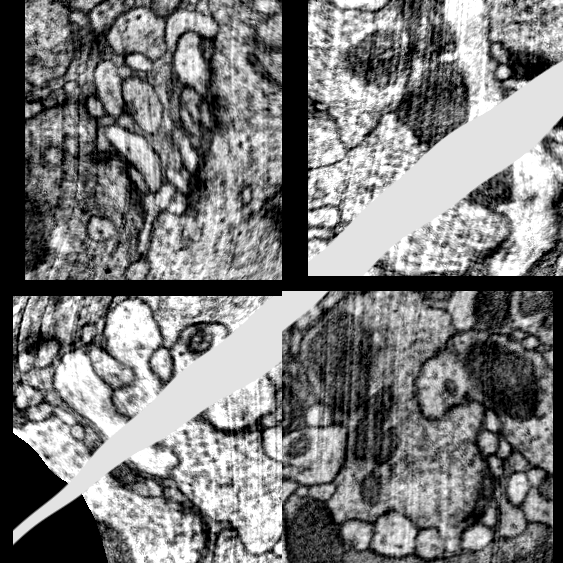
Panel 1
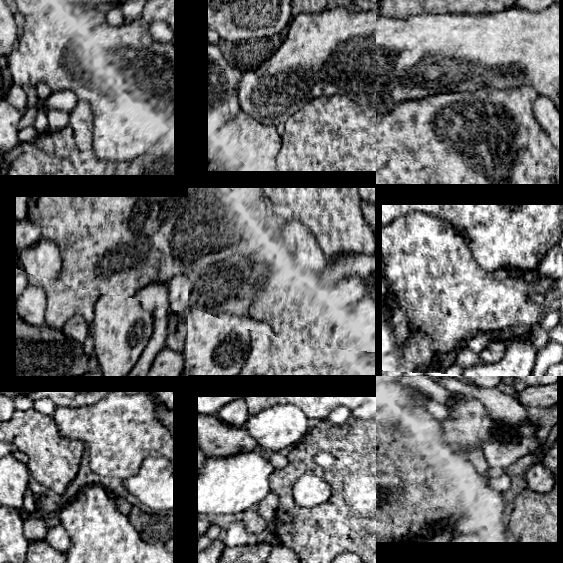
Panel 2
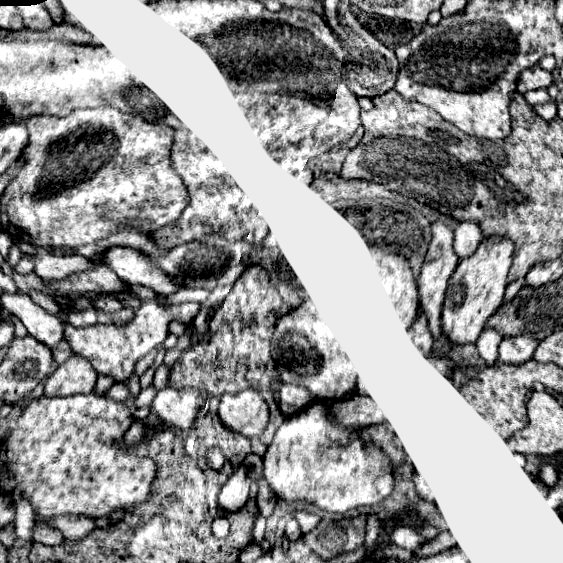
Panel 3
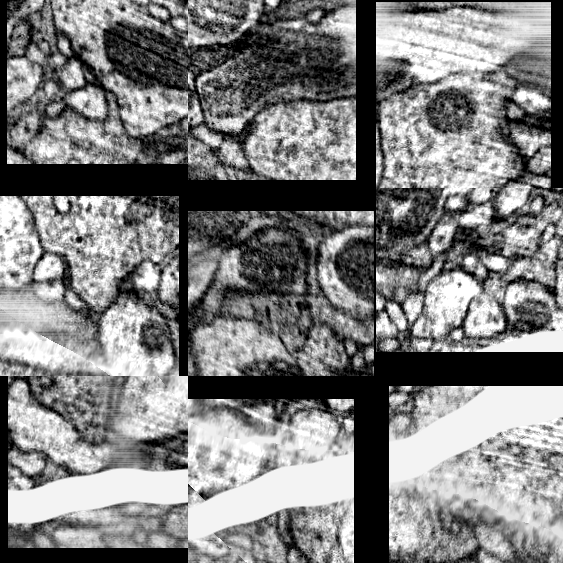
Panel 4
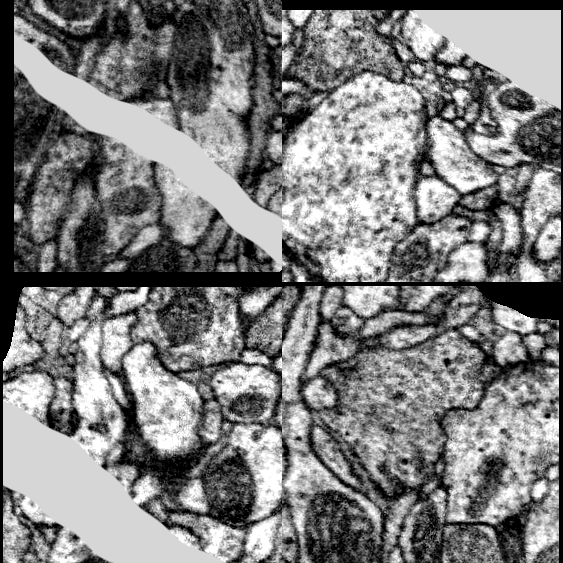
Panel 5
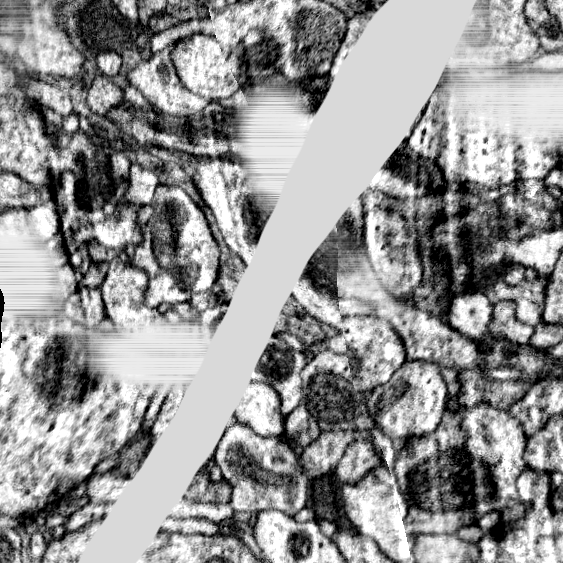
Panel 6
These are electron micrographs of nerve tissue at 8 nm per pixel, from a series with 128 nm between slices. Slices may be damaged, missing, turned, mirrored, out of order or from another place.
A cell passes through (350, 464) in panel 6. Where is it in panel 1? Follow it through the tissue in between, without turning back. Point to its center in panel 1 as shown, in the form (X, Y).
(280, 446)

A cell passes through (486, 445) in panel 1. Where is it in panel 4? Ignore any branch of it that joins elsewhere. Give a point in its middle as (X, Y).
(71, 77)

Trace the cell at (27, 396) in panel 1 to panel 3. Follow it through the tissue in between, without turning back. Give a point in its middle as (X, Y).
(292, 530)

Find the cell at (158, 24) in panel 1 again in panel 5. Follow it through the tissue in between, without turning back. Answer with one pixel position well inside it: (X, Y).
(415, 260)

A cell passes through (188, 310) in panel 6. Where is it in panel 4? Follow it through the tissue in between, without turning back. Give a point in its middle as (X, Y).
(380, 326)

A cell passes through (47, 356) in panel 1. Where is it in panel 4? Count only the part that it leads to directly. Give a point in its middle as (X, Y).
(283, 516)

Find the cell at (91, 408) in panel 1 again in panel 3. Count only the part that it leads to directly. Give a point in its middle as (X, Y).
(308, 459)

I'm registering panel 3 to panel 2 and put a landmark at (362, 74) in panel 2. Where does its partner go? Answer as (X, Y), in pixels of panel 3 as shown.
(251, 64)

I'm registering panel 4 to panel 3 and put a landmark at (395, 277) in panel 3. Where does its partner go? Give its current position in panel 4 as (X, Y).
(230, 338)

